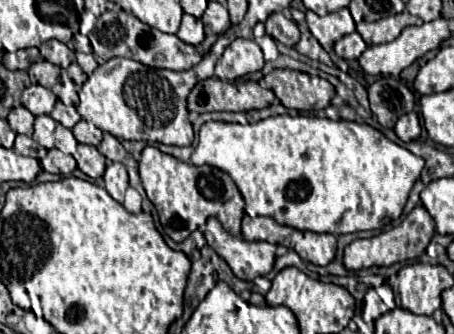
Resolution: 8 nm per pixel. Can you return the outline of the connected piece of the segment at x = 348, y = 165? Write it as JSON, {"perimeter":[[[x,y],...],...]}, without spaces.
{"perimeter":[[[280,114],[254,124],[206,122],[200,128],[200,142],[192,152],[192,164],[208,164],[230,174],[238,186],[248,216],[270,216],[278,224],[296,230],[348,234],[376,230],[400,218],[414,182],[420,178],[424,160],[388,140],[380,130],[346,120],[330,120],[312,114]]]}

